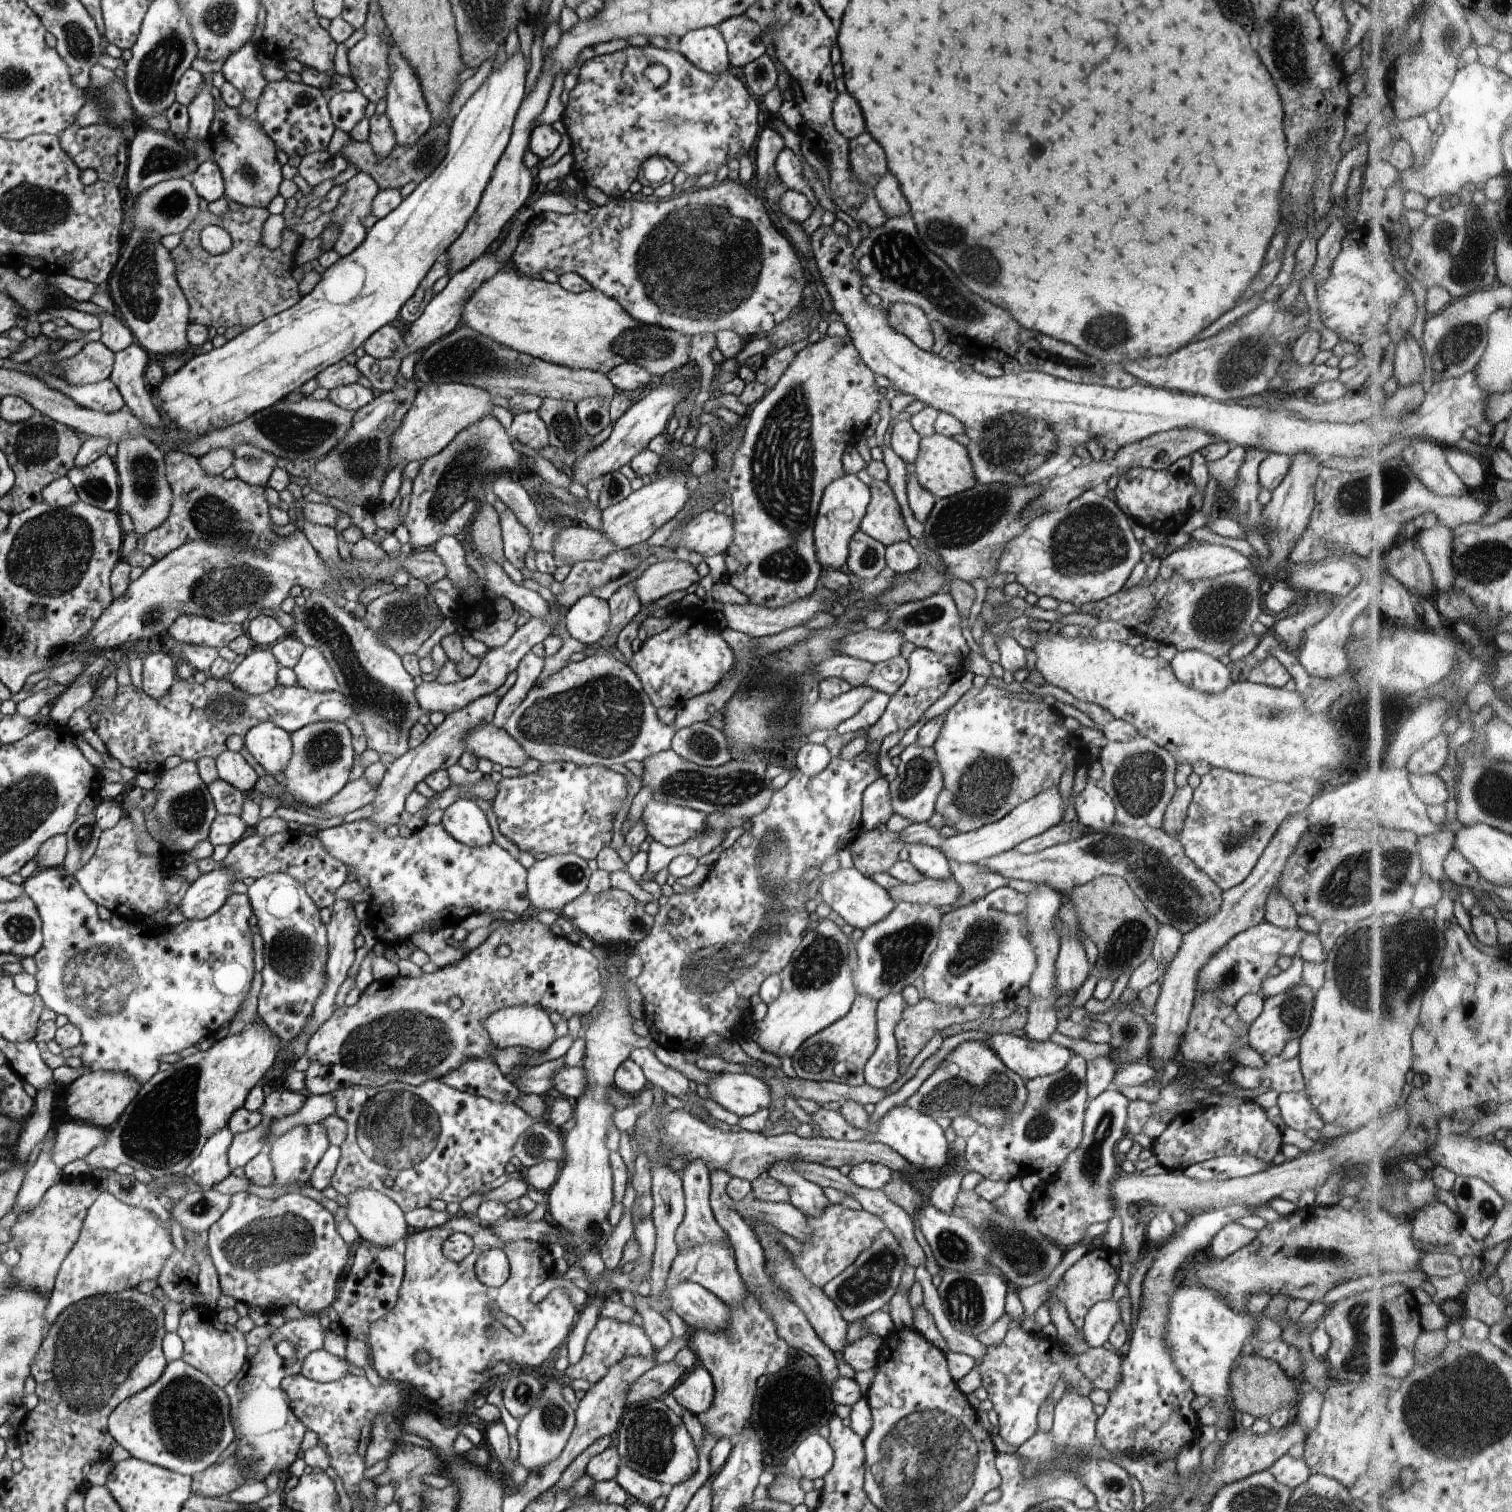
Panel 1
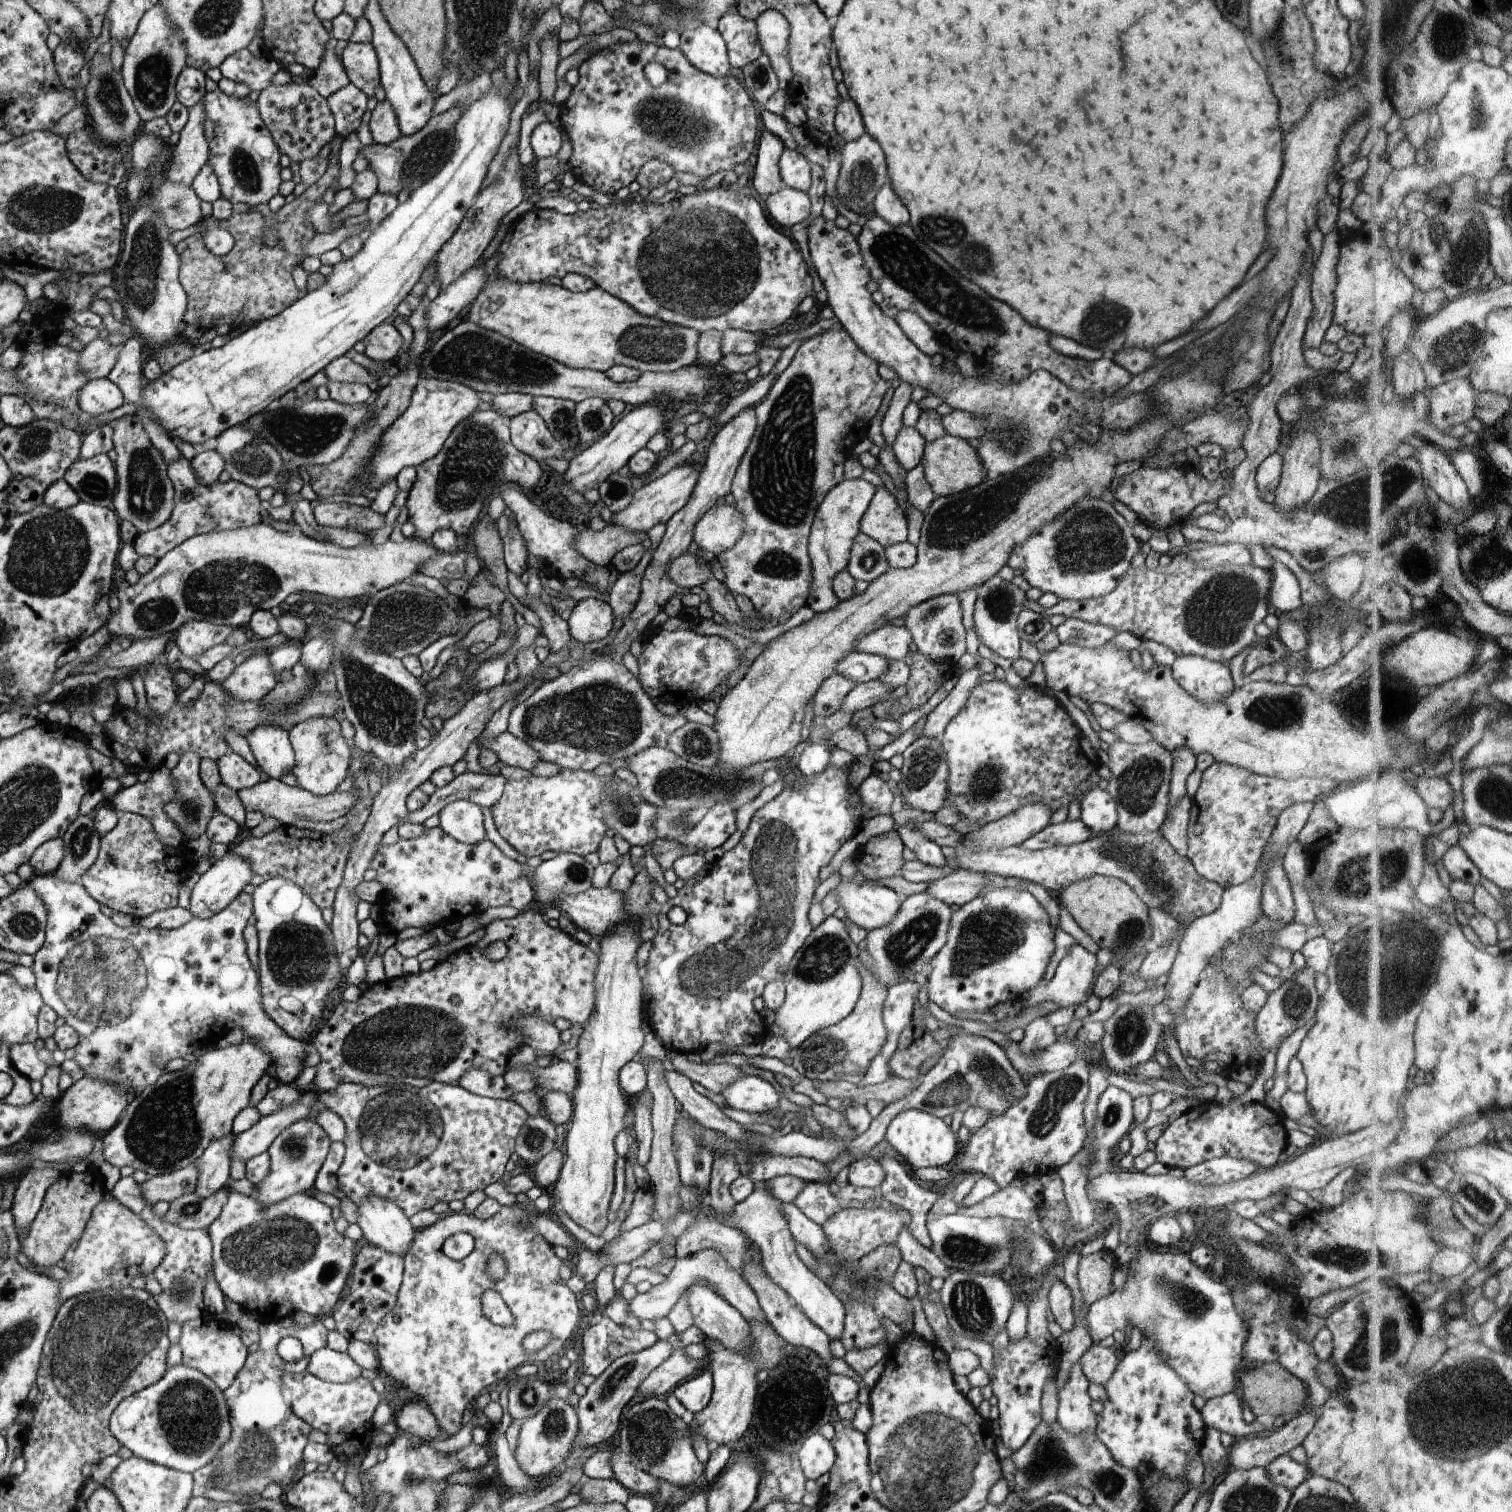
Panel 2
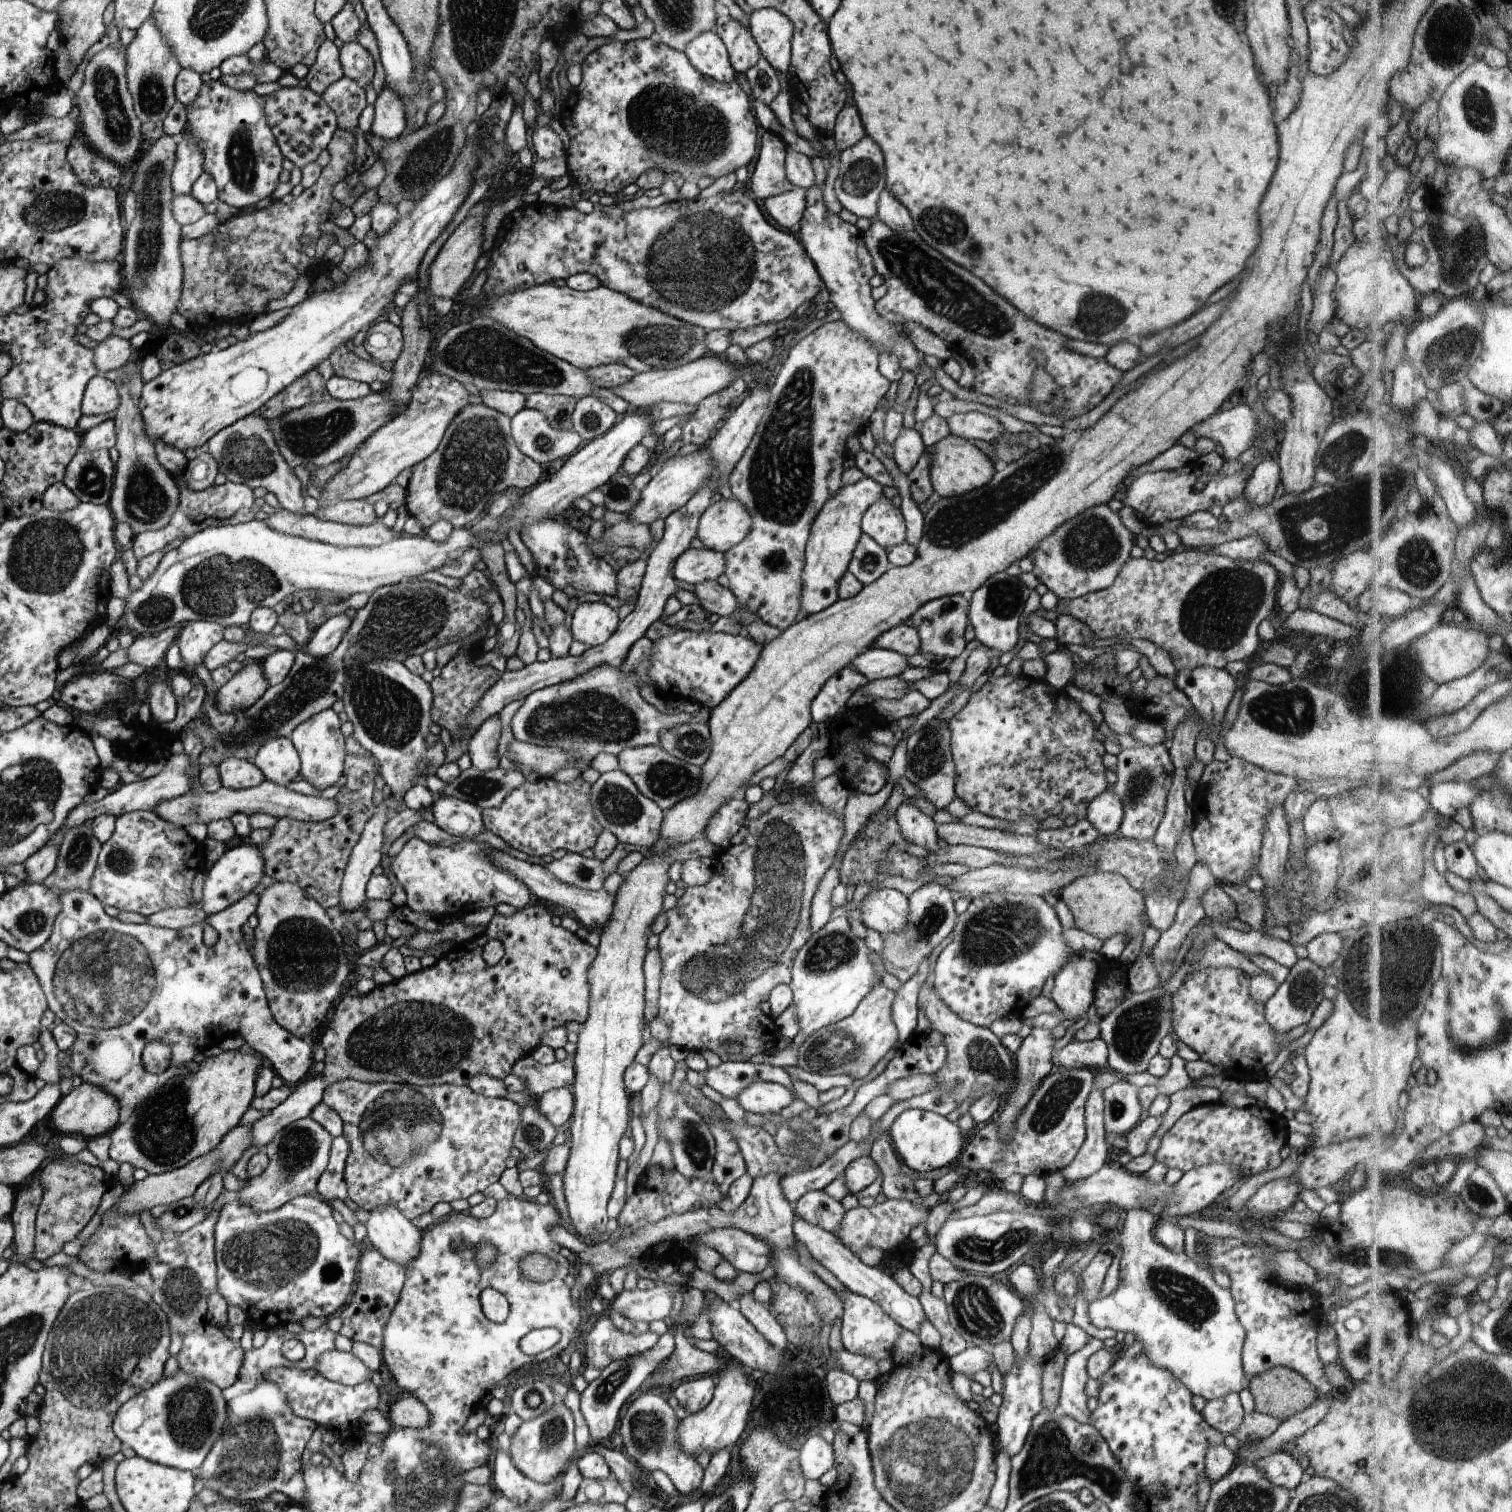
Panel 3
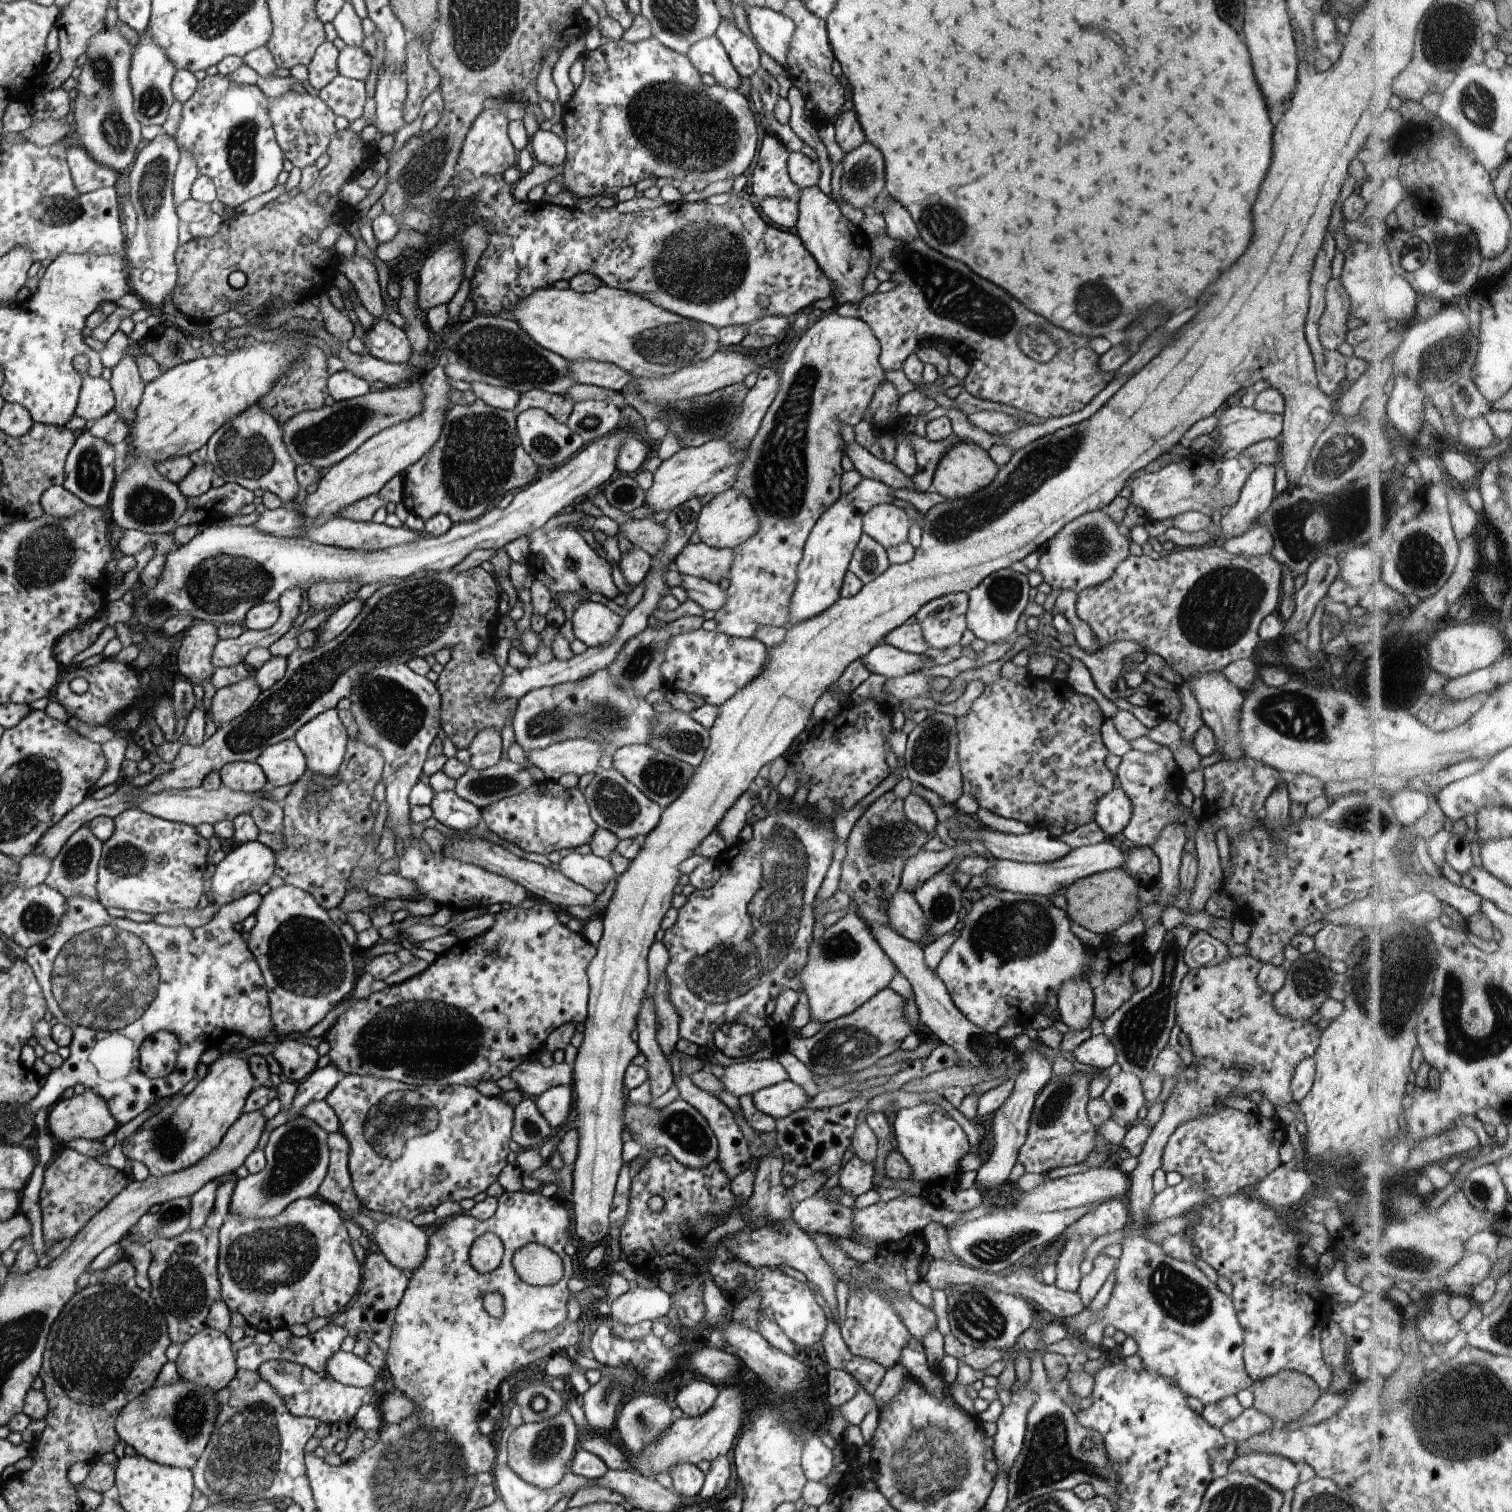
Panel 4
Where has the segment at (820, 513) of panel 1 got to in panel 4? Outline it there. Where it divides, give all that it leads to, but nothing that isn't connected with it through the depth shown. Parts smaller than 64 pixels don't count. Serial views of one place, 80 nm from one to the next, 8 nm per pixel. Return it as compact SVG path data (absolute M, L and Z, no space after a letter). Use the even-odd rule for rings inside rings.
M863 478L848 494L840 495L832 506L825 510L812 528L805 547L803 557L797 568L797 583L792 593L789 606L789 619L786 630L796 623L814 618L828 610L840 597L840 589L854 550L863 535L864 515L879 504L892 504L892 490L881 480Z

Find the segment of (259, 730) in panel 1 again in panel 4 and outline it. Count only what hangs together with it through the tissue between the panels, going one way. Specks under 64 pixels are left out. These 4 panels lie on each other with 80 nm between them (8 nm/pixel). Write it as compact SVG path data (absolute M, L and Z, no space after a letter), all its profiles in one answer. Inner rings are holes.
M294 739L267 746L255 761L263 767L267 782L274 787L295 784L308 772L307 757Z

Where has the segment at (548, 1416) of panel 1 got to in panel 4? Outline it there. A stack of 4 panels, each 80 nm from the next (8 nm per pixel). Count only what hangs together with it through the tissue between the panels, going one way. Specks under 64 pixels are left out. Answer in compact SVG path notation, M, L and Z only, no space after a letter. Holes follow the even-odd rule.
M566 1408L548 1420L522 1423L508 1437L507 1465L528 1484L541 1489L552 1489L567 1473L573 1455L580 1447L578 1431Z

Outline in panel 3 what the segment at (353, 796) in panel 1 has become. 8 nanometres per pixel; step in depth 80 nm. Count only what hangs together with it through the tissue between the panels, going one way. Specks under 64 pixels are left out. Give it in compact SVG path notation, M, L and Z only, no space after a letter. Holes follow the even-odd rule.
M265 780L262 785L247 789L231 789L222 786L213 793L206 792L204 789L200 791L190 789L179 797L159 802L154 811L160 818L167 819L179 827L195 822L209 825L220 819L231 819L236 813L244 813L249 817L254 813L268 813L276 818L292 817L301 821L320 822L329 820L337 811L337 801L335 798L323 799L303 795L289 790L287 786L283 787Z

